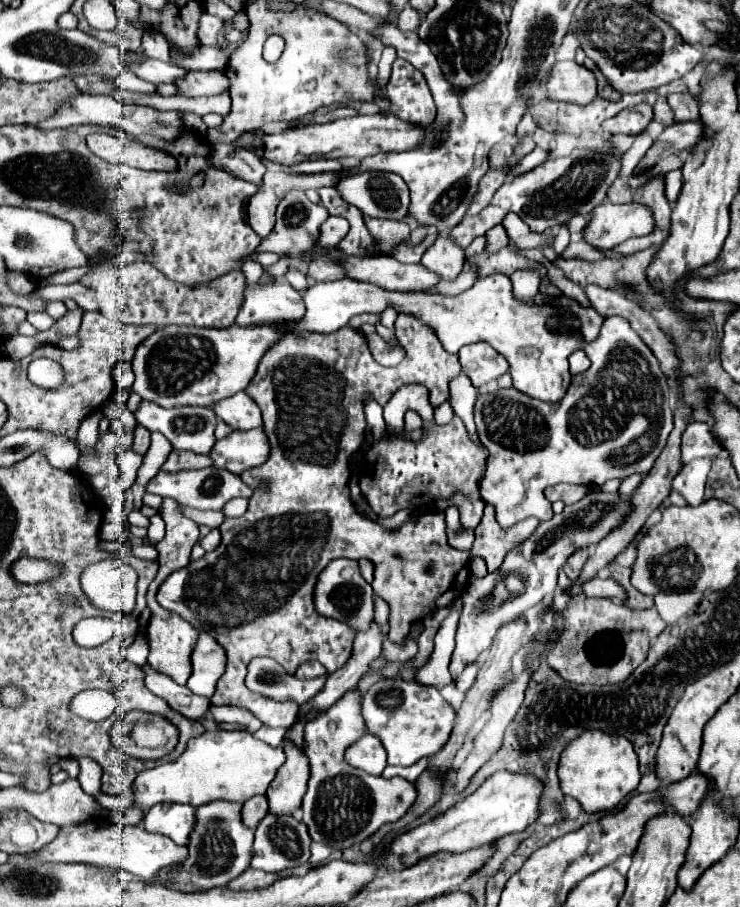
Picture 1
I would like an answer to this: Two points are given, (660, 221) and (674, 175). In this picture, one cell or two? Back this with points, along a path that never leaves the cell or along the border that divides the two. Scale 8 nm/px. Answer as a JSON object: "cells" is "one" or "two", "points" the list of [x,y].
{"cells":"two","points":[[664,175],[665,194],[667,195],[667,200],[669,201],[669,204],[672,207],[672,209]]}

